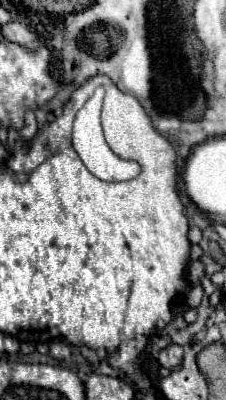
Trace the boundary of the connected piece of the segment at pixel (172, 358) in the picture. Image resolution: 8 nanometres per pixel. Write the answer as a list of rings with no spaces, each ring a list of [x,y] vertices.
[[[169,344],[167,348],[163,348],[159,352],[159,364],[169,368],[169,370],[175,370],[181,366],[181,360],[183,360],[183,348],[179,344]]]

